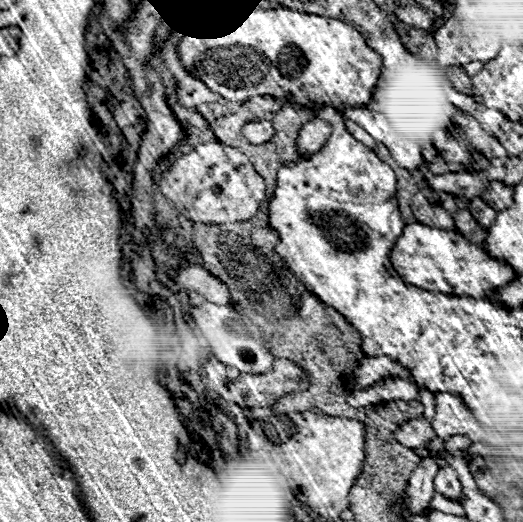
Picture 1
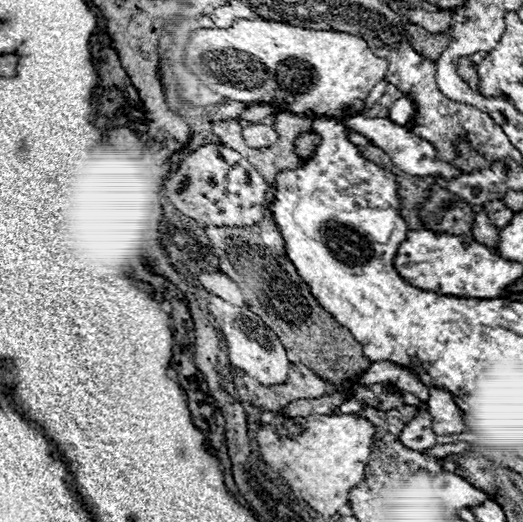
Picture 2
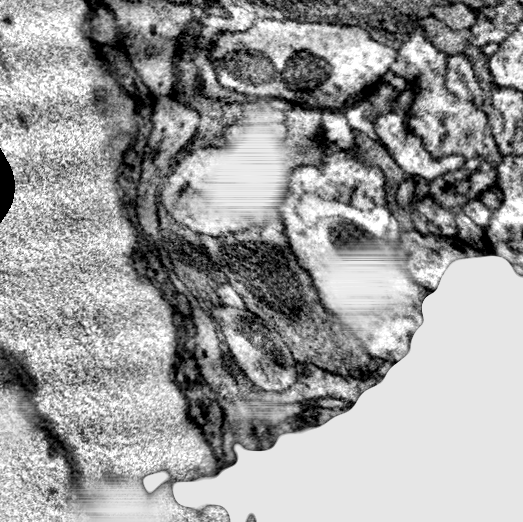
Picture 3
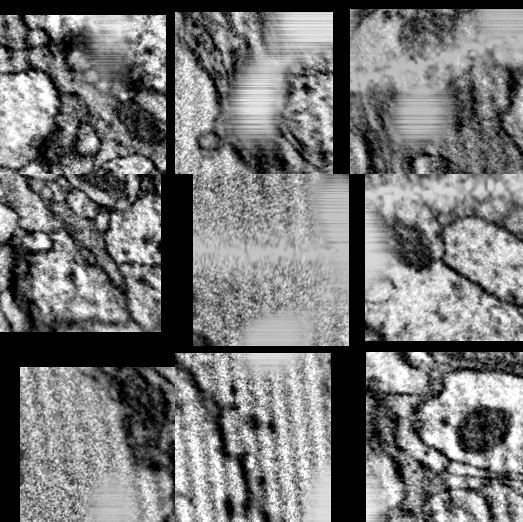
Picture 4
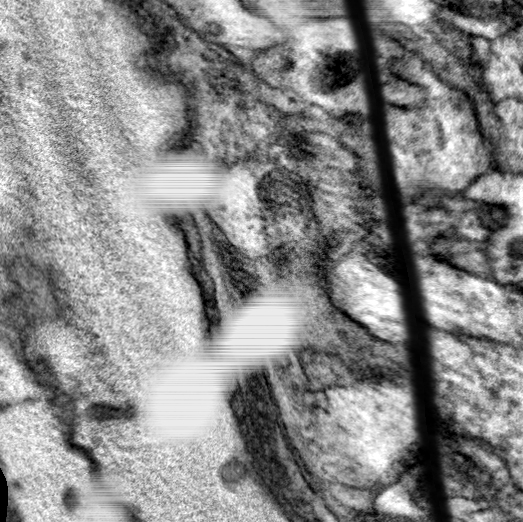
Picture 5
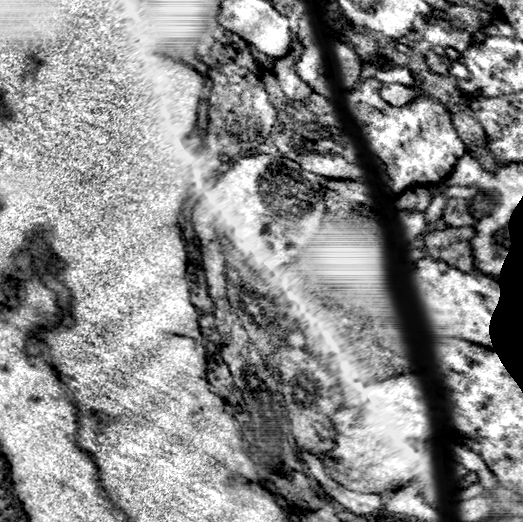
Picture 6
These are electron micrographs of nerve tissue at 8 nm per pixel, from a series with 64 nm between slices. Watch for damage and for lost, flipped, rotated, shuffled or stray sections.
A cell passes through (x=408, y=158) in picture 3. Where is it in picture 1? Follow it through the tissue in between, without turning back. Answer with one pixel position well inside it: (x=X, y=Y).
(x=408, y=154)

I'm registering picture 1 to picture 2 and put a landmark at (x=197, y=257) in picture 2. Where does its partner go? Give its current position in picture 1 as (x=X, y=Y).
(x=190, y=266)

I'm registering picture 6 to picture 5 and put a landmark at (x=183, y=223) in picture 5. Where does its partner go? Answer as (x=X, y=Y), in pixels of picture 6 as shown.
(x=185, y=243)

